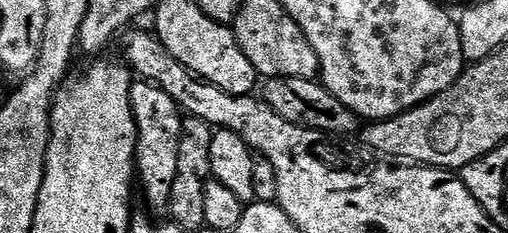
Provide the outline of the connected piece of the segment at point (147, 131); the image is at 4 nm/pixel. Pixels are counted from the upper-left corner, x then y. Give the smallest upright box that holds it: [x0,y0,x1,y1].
[132,82,185,209]

